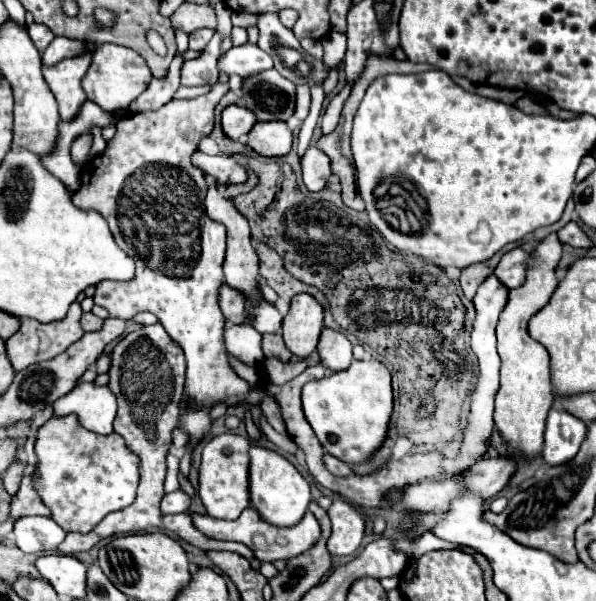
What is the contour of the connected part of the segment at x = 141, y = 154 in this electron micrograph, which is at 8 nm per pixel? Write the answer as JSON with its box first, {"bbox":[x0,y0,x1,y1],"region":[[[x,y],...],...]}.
{"bbox":[73,82,249,442],"region":[[[219,82],[209,94],[191,100],[171,100],[155,112],[129,114],[117,122],[115,136],[107,142],[103,154],[91,158],[81,168],[81,190],[73,196],[73,204],[81,210],[97,210],[109,224],[117,246],[129,254],[137,264],[137,278],[133,282],[101,282],[95,290],[95,304],[109,310],[111,318],[131,320],[139,312],[153,312],[167,334],[177,340],[187,358],[187,396],[195,398],[201,408],[187,408],[181,428],[191,434],[191,442],[201,440],[211,430],[209,410],[213,404],[227,396],[243,396],[249,392],[249,384],[239,378],[227,360],[223,344],[225,316],[217,304],[219,288],[223,284],[223,258],[225,258],[225,226],[211,220],[205,212],[205,174],[191,164],[191,156],[197,150],[201,138],[213,130],[213,110],[221,96],[229,90],[227,82]]]}

